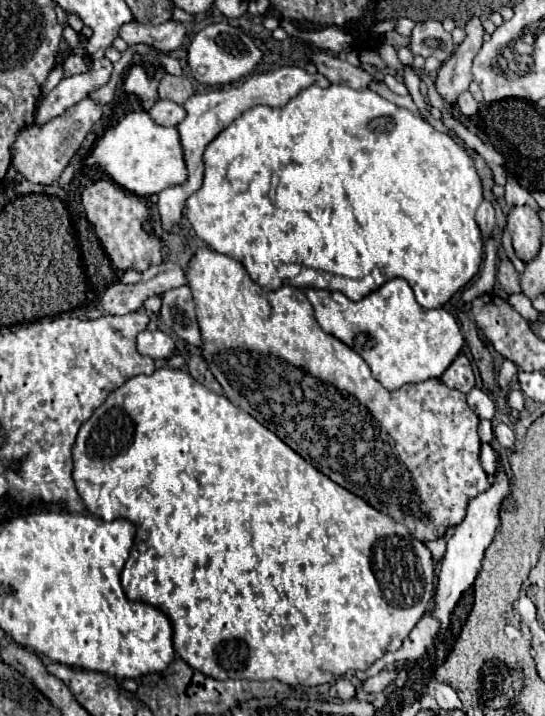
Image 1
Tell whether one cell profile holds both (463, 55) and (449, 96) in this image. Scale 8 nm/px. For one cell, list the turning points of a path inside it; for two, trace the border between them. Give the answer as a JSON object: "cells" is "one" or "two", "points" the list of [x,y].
{"cells":"one","points":[[453,90]]}

